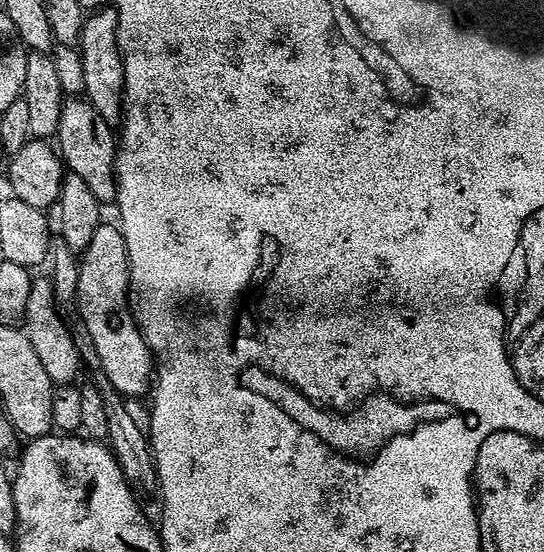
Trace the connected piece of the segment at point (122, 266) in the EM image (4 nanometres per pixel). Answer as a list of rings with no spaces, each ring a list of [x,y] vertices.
[[[102,222],[94,230],[94,238],[90,238],[90,246],[86,246],[78,260],[79,272],[77,274],[76,312],[88,331],[88,340],[96,351],[96,360],[104,371],[104,376],[117,388],[119,395],[124,398],[140,396],[149,391],[154,380],[154,361],[152,351],[140,335],[136,321],[126,311],[126,297],[130,291],[128,283],[128,255],[126,242],[122,238],[119,227],[115,223]]]

